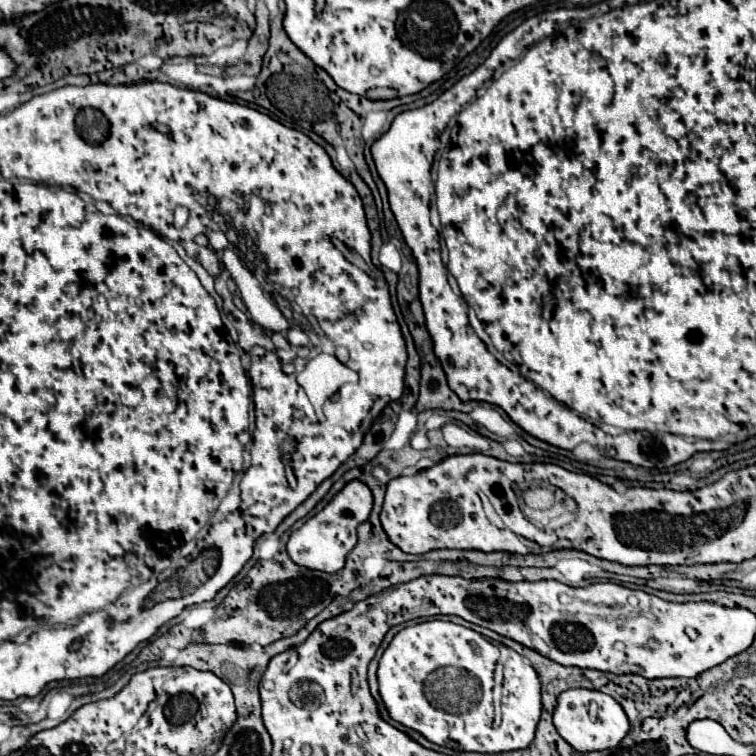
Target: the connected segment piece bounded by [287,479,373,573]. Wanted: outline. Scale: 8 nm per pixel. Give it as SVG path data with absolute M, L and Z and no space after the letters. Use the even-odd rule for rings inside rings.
M353 479L353 483L347 483L327 505L323 511L319 511L313 519L305 521L297 531L291 533L287 543L287 553L297 565L307 569L317 569L325 573L337 573L345 565L347 553L357 543L357 527L365 523L373 507L373 493L365 483L359 479Z

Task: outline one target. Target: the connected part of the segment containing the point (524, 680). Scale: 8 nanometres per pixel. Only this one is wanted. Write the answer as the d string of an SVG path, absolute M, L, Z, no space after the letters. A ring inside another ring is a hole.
M423 621L411 627L401 629L389 647L385 649L379 661L379 693L389 711L389 715L415 731L425 739L453 749L453 741L459 745L459 751L477 751L477 753L501 753L525 749L535 739L535 729L541 719L541 679L537 671L529 665L525 657L515 653L503 643L489 643L477 631L451 621ZM471 641L481 647L481 653L475 655Z

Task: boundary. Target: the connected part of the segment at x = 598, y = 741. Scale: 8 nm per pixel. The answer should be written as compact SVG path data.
M583 688L568 689L558 696L553 723L559 727L561 737L573 745L573 749L585 751L585 753L615 747L630 729L623 708L611 696Z

